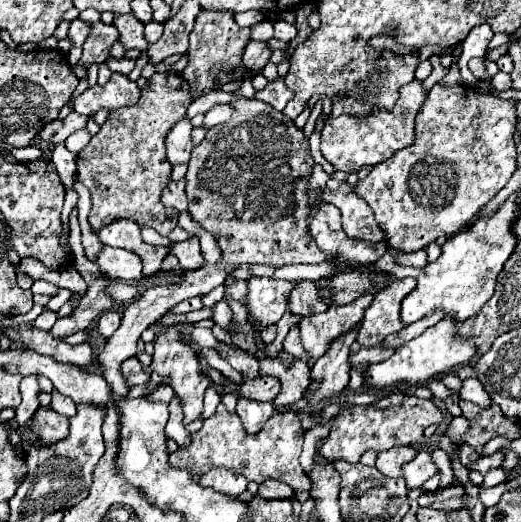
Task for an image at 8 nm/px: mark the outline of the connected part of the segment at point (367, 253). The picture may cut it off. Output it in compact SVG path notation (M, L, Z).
M322 204L316 212L314 220L310 223L310 234L326 256L328 262L350 262L350 264L374 264L382 254L386 252L386 242L366 242L366 240L354 240L348 238L340 226L340 210L332 204Z

